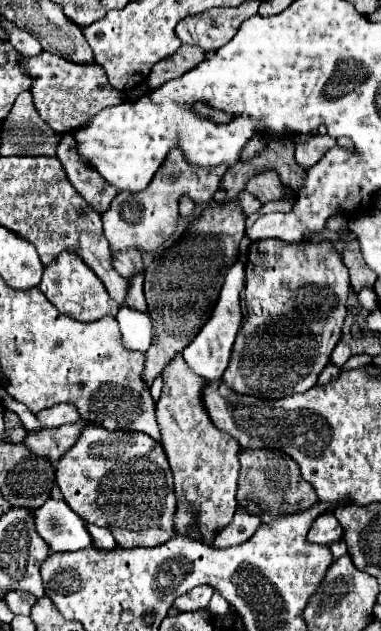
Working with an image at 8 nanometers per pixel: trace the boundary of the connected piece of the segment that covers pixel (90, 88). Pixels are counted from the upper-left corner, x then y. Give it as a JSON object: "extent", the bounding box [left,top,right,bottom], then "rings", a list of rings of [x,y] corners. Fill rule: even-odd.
{"extent":[22,52,124,132],"rings":[[[42,52],[38,58],[22,58],[22,66],[32,76],[30,92],[34,94],[36,110],[58,132],[72,132],[82,126],[82,122],[88,122],[98,110],[124,100],[122,92],[110,86],[104,70],[98,64],[78,66],[66,62],[64,58],[58,58],[56,54]]]}

